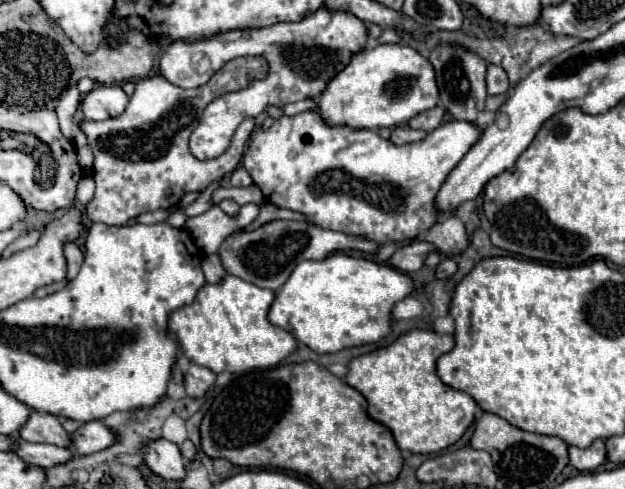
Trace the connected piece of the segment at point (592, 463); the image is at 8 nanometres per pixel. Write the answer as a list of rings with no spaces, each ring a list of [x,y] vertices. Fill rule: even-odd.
[[[596,440],[590,448],[570,446],[568,452],[570,452],[570,464],[580,472],[596,470],[600,464],[606,462],[606,444],[604,444],[604,440]]]

